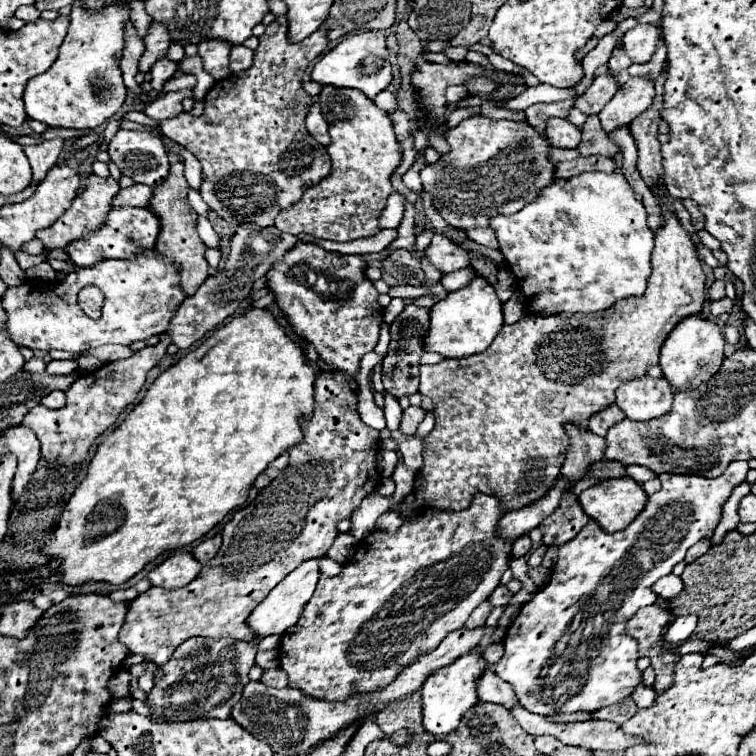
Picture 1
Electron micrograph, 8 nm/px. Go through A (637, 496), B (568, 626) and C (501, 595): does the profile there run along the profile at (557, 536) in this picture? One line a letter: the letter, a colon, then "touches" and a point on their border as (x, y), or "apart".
A: touches (582, 508)
B: touches (575, 535)
C: apart

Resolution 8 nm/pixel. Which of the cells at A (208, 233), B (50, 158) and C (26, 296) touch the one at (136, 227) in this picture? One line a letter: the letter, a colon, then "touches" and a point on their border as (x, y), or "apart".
A: apart
B: apart
C: touches (115, 258)

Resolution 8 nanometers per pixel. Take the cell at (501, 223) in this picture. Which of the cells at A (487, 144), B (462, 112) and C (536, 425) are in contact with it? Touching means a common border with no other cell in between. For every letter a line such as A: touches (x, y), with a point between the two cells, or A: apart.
A: touches (537, 195)
B: apart
C: touches (615, 301)

